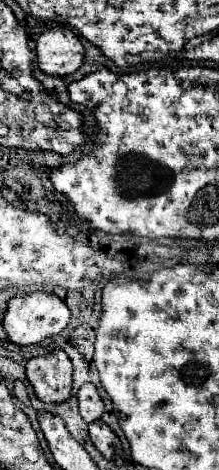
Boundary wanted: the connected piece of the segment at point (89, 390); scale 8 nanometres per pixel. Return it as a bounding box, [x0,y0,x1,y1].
[77,383,103,423]

